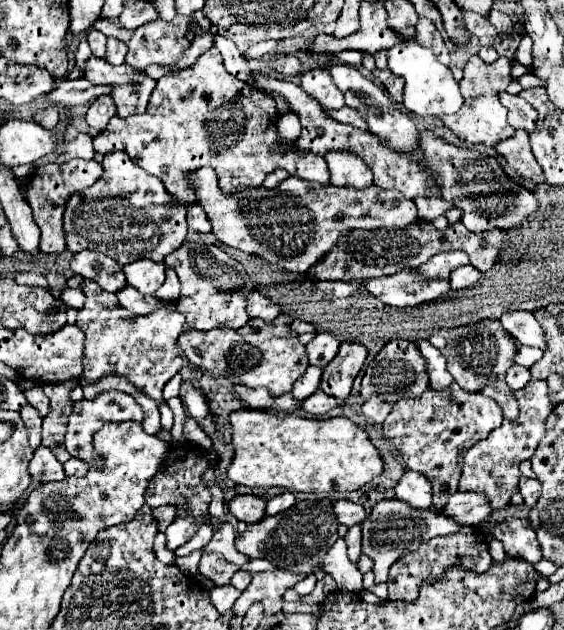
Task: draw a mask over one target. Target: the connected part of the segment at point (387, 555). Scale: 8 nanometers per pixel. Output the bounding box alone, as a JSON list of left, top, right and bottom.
[360,498,460,582]

